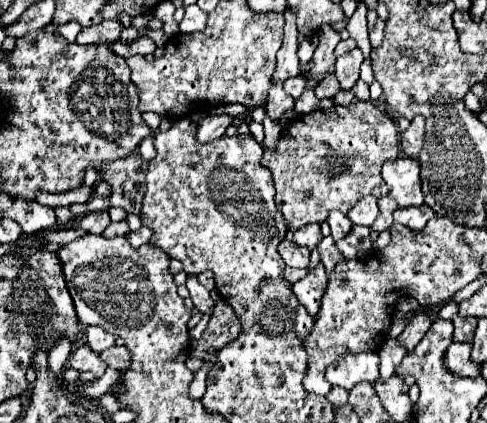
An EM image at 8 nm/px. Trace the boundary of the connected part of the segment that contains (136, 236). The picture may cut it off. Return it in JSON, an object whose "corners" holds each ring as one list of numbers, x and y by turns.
{"corners":[[139,227,137,231,131,231,131,233,127,235,127,241,129,241,133,247,139,247,139,245,149,243,149,237,151,237,151,229,149,229,149,227]]}

